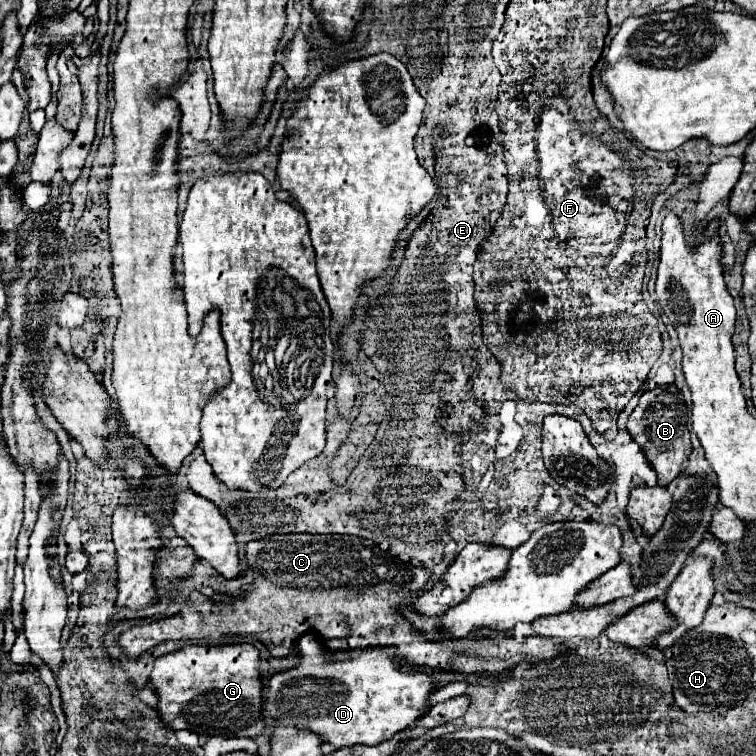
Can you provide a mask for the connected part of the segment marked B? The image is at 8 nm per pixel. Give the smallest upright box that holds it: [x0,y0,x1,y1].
[628,384,692,486]

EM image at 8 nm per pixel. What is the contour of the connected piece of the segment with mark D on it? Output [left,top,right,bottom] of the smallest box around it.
[262,634,434,748]

